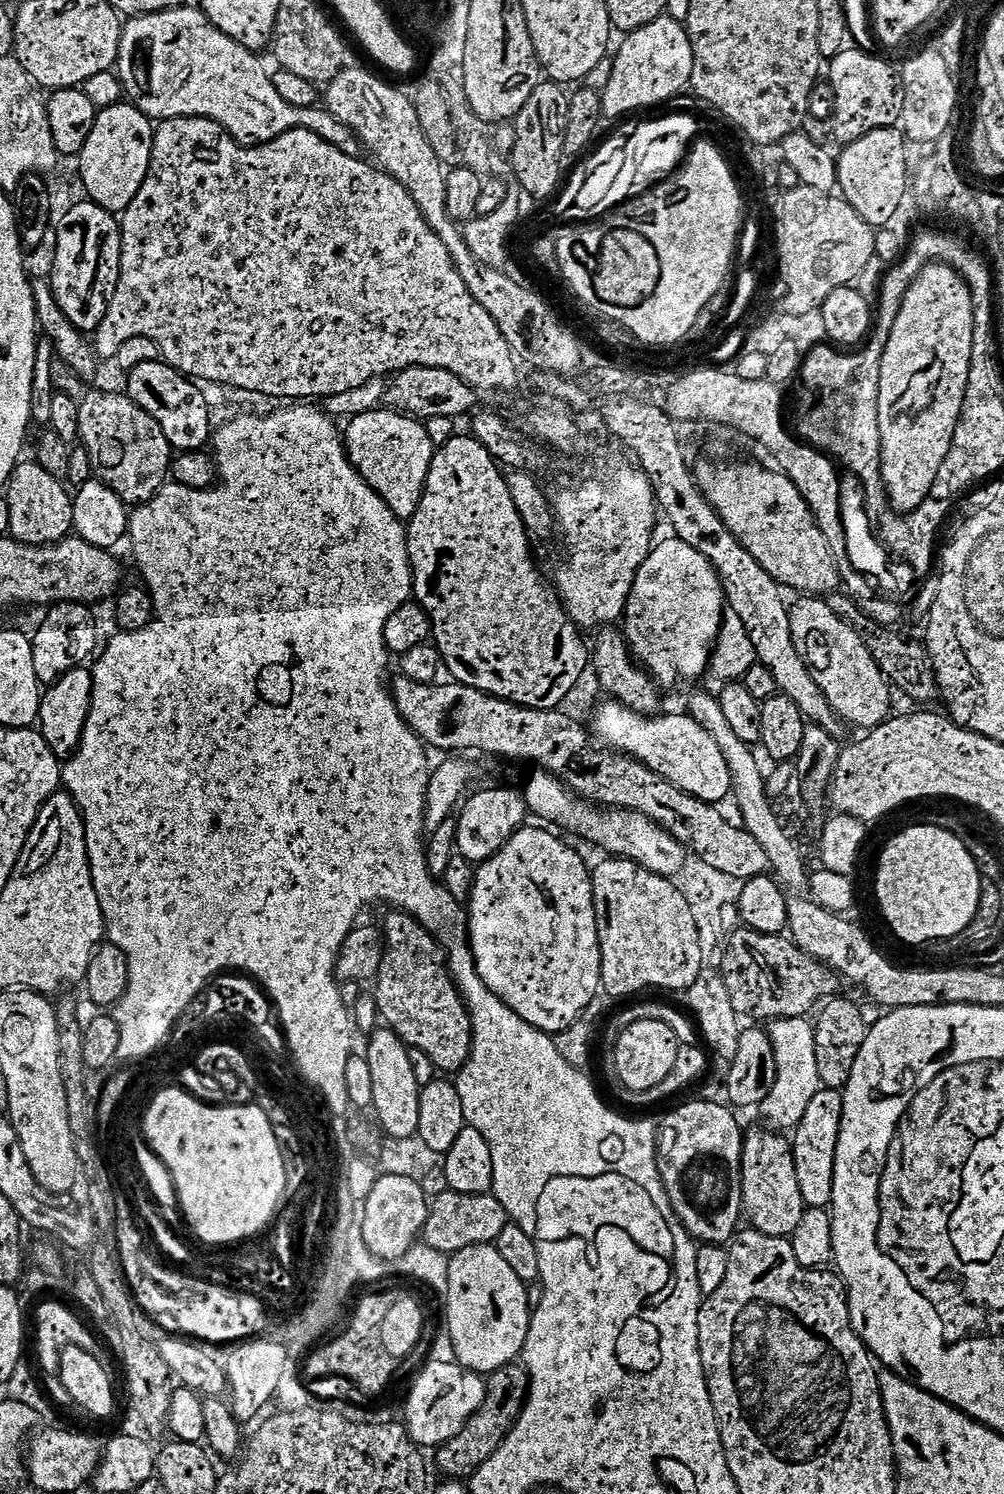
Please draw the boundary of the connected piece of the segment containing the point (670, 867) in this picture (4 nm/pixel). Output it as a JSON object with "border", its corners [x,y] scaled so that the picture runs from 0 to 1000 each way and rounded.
{"border":[[[534,515],[531,517],[524,525],[524,530],[522,529],[523,540],[529,546],[531,544],[534,547],[588,564],[602,569],[603,572],[629,576],[638,581],[662,588],[670,588],[684,579],[685,572],[680,566],[649,548],[627,542],[603,541],[587,538],[567,530],[557,521],[546,517]]]}

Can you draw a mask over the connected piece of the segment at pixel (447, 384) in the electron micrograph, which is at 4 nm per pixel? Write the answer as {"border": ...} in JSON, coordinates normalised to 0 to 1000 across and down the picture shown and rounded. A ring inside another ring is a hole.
{"border":[[[402,246],[398,249],[391,250],[383,257],[385,258],[378,264],[379,270],[377,271],[381,274],[406,278],[419,282],[434,279],[448,279],[456,281],[458,278],[467,278],[475,272],[476,264],[473,260],[443,246]]]}

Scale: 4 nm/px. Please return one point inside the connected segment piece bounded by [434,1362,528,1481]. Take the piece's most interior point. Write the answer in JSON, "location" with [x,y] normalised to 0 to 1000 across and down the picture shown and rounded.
{"location":[503,931]}

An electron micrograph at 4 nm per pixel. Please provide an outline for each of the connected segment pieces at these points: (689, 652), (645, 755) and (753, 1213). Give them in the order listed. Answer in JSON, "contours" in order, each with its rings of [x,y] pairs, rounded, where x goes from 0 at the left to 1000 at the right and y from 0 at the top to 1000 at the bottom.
{"contours":[[[[666,360],[652,365],[646,372],[633,381],[621,402],[622,422],[620,426],[625,436],[658,461],[669,461],[676,455],[693,455],[702,452],[706,444],[707,433],[714,426],[722,408],[720,394],[707,376],[695,368],[681,363]]],[[[616,470],[606,471],[608,471],[595,471],[588,479],[590,483],[588,490],[595,499],[642,511],[651,519],[658,519],[675,529],[705,538],[713,539],[718,537],[716,535],[726,535],[727,521],[723,511],[718,503],[695,486],[695,483],[684,478],[678,479],[653,478],[644,481],[638,477],[628,477]]],[[[772,757],[749,758],[741,763],[741,772],[737,774],[737,793],[735,790],[735,803],[739,807],[739,811],[745,813],[745,817],[750,823],[758,825],[761,827],[779,827],[785,829],[788,827],[795,818],[799,816],[803,807],[799,799],[795,797],[793,790],[793,784],[789,775],[789,769],[786,764],[781,763],[780,760]]]]}

